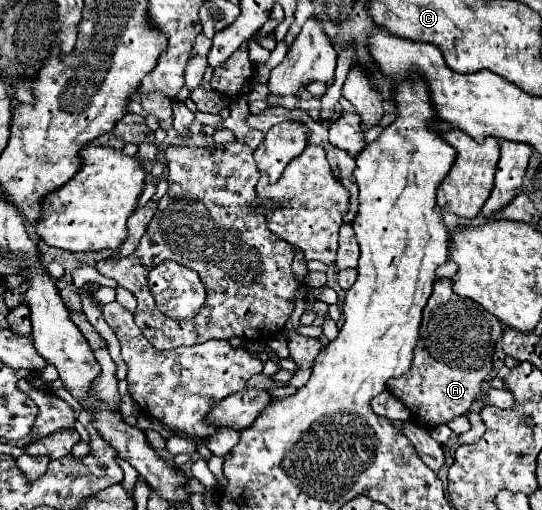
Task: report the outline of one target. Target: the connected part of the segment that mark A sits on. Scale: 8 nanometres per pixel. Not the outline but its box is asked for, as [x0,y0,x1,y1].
[387,278,503,428]

